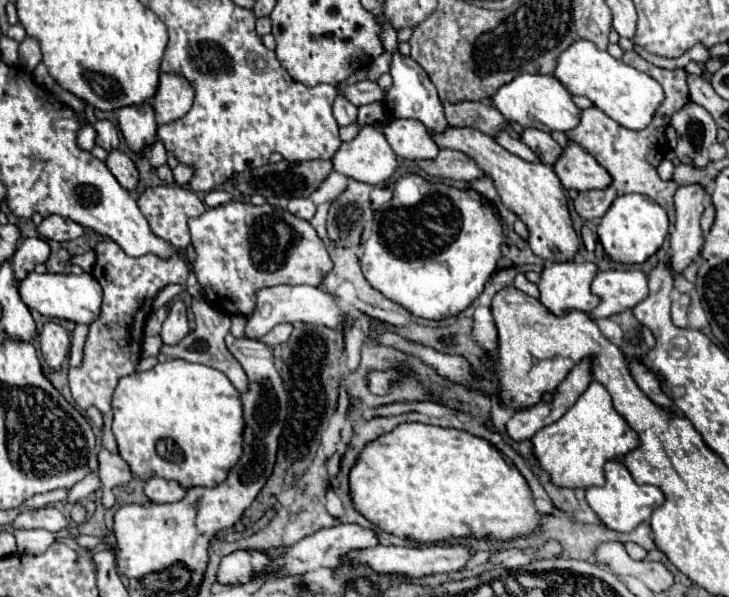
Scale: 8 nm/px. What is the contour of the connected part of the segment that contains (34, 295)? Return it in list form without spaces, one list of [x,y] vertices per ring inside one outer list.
[[[31,272],[21,284],[19,284],[21,300],[39,314],[47,318],[59,318],[59,320],[71,320],[77,324],[91,324],[99,318],[101,300],[103,300],[103,288],[91,274],[35,274]]]

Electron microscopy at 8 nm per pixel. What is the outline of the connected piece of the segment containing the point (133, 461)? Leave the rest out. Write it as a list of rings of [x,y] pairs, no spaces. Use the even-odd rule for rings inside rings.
[[[169,360],[157,364],[153,370],[123,376],[113,394],[113,434],[119,444],[121,458],[129,464],[135,478],[147,480],[151,474],[175,480],[183,488],[207,486],[213,488],[223,482],[243,454],[243,406],[239,392],[231,380],[209,366],[187,360]]]

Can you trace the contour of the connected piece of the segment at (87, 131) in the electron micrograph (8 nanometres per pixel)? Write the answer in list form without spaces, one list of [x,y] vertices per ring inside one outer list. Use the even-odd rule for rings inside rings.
[[[87,124],[87,126],[83,126],[79,130],[79,134],[77,134],[77,146],[81,150],[87,150],[87,152],[95,146],[95,130],[93,130],[91,124]]]

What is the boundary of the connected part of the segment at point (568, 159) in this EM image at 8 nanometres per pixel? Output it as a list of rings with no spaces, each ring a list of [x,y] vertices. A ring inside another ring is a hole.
[[[569,142],[561,160],[553,168],[567,190],[603,190],[611,184],[607,170],[603,170],[603,166],[599,166],[599,162],[575,142]]]

